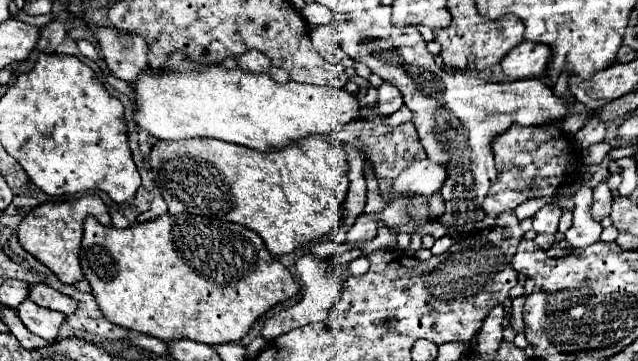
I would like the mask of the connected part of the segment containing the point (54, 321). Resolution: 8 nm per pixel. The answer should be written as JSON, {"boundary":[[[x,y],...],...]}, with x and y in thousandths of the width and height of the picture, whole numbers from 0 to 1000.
{"boundary":[[[38,831],[25,859],[28,859],[28,875],[38,892],[38,903],[50,925],[56,925],[56,931],[63,931],[63,936],[69,936],[75,947],[85,947],[88,942],[91,909],[94,909],[94,898],[103,881],[97,864],[63,853],[50,831]]]}

